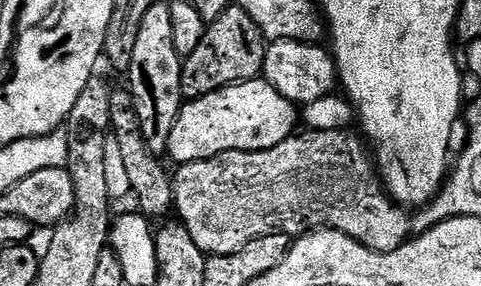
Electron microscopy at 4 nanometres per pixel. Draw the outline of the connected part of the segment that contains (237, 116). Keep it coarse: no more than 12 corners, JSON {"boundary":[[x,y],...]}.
{"boundary":[[260,77],[184,102],[175,165],[273,149],[296,104]]}

